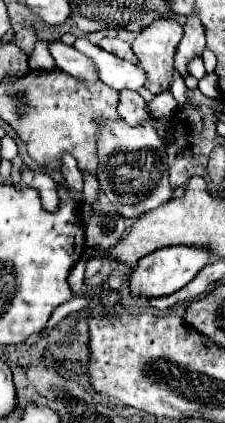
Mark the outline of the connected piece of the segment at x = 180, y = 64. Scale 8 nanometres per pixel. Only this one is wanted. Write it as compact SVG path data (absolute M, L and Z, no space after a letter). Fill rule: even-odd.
M189 16L187 18L187 24L183 26L185 28L185 34L177 46L177 54L175 54L175 68L179 70L181 76L189 76L189 62L197 56L203 54L205 50L205 32L203 32L203 26L199 22L199 18L195 16Z

